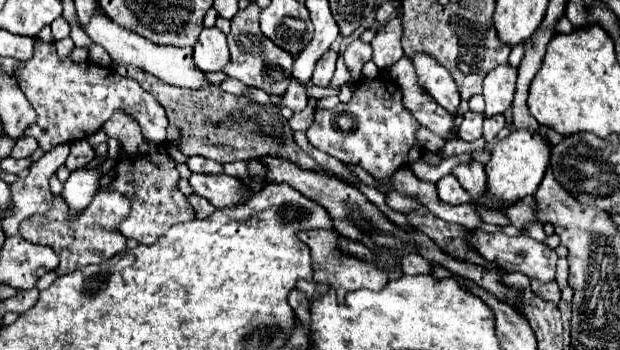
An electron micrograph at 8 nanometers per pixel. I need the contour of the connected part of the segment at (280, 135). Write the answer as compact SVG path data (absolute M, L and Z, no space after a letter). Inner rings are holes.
M112 64L112 70L134 78L146 92L150 92L162 108L168 114L170 124L176 124L182 130L182 144L180 152L186 156L206 156L220 164L236 162L236 160L256 160L260 156L280 156L286 158L300 168L306 170L322 170L314 160L294 142L292 130L288 126L288 120L280 114L278 106L272 104L258 104L246 96L234 96L224 92L218 86L200 88L200 90L186 90L172 84L166 84L148 72L142 72L142 68L122 68L118 64ZM218 98L222 98L222 114L218 106Z

